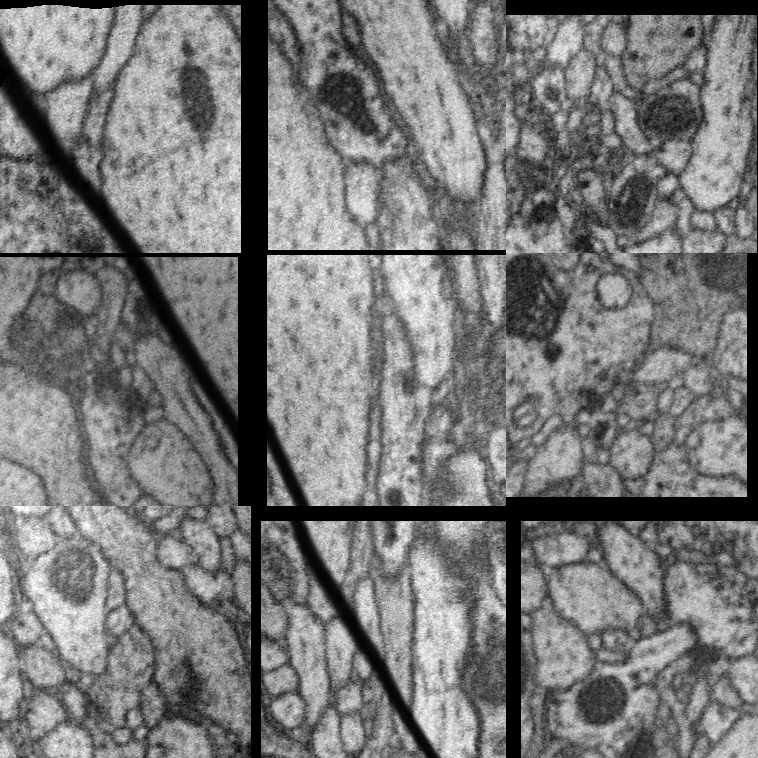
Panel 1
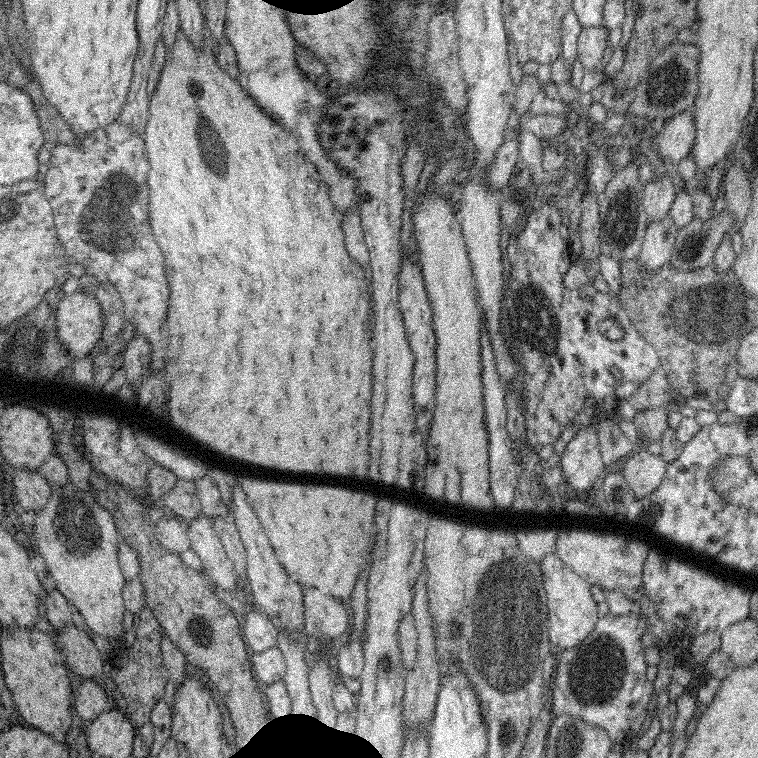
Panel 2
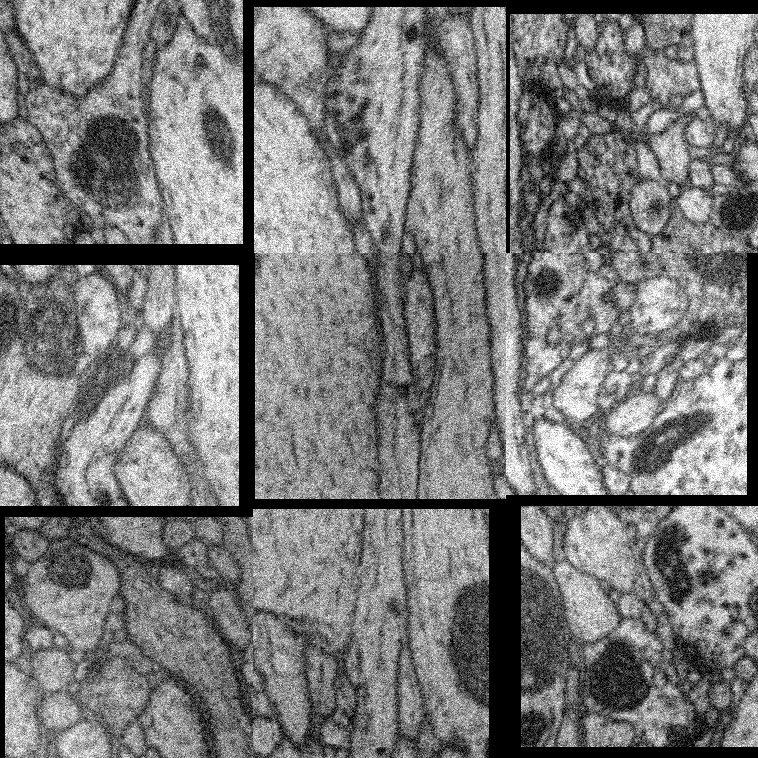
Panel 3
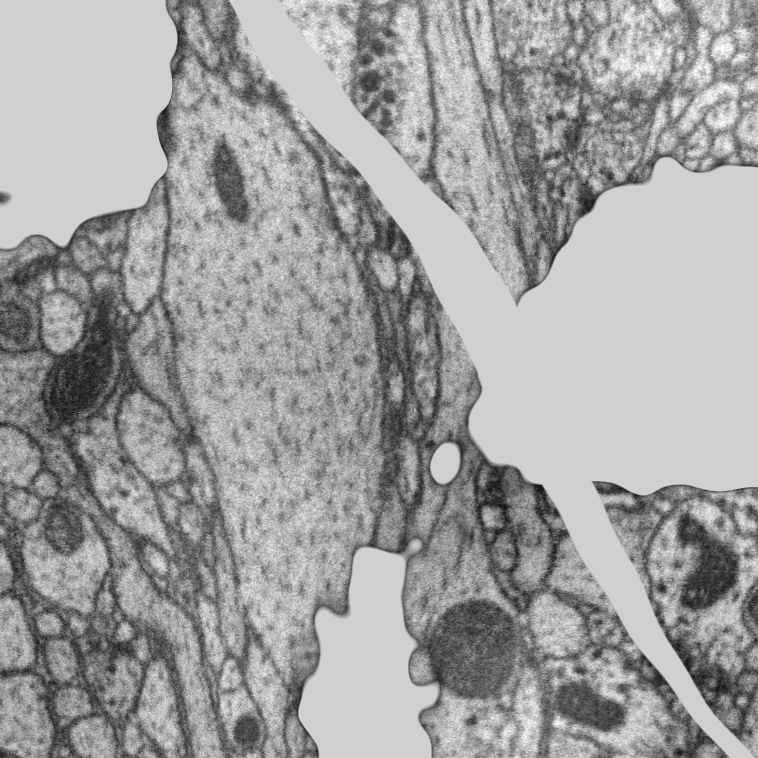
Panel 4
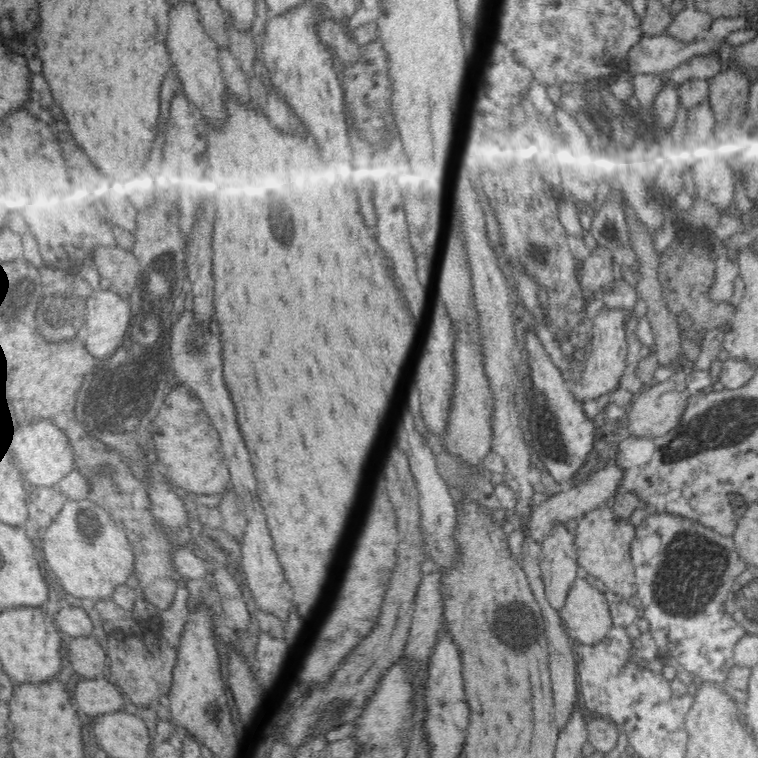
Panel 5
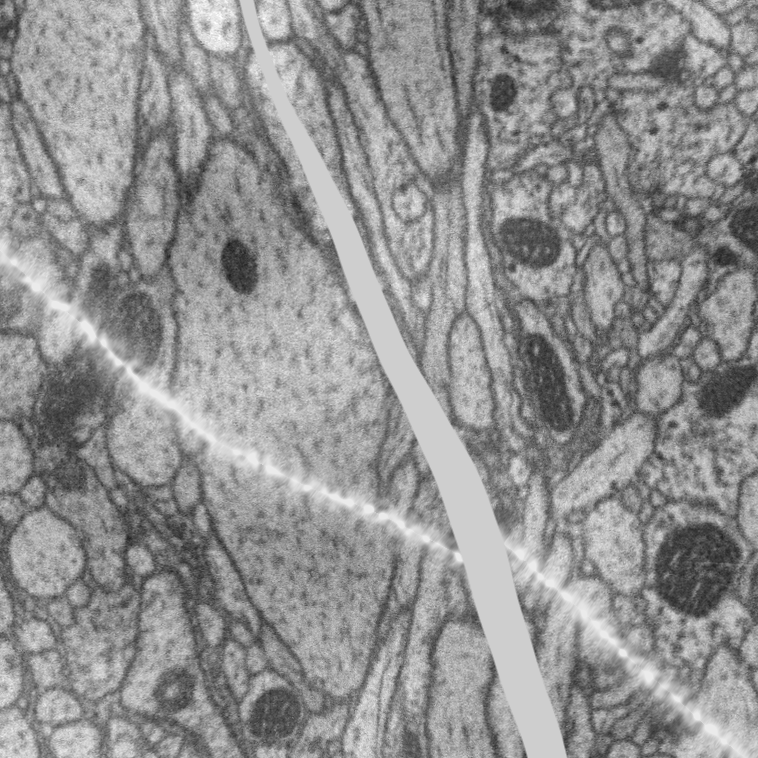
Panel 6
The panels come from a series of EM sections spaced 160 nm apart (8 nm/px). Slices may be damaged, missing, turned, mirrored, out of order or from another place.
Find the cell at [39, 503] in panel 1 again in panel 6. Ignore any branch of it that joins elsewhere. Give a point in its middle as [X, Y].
[5, 459]

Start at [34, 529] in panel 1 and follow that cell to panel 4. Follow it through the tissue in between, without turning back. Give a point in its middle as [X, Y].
[20, 505]

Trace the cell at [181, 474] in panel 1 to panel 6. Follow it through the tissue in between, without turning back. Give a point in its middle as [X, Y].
[142, 444]

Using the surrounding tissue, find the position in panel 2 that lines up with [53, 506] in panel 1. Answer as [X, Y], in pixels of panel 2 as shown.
[43, 467]

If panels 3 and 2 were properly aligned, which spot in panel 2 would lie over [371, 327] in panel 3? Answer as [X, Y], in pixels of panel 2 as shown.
[370, 352]

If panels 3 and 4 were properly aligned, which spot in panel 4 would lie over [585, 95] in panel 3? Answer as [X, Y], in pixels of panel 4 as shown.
[600, 89]

